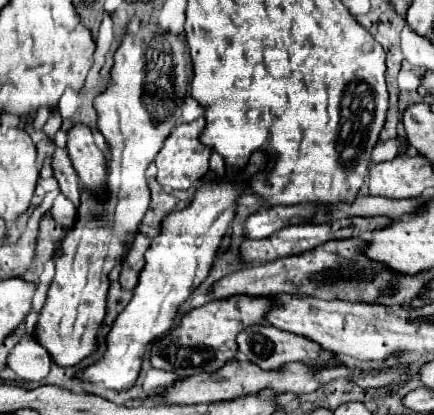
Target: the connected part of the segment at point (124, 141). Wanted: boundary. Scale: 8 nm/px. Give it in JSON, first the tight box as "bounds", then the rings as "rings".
{"bounds":[33,21,191,367],"rings":[[[151,21],[147,27],[139,27],[137,35],[125,33],[121,45],[117,47],[117,51],[115,51],[115,55],[113,55],[113,67],[111,67],[111,71],[109,71],[109,87],[107,87],[99,97],[95,97],[95,101],[93,101],[93,107],[95,107],[95,111],[97,111],[97,127],[99,127],[101,135],[105,137],[105,145],[107,145],[107,151],[109,151],[109,155],[107,155],[105,199],[97,199],[95,193],[91,193],[91,191],[87,191],[85,187],[81,187],[81,205],[79,205],[79,209],[77,209],[77,221],[75,221],[73,229],[67,231],[67,235],[65,235],[65,237],[61,239],[61,243],[59,243],[59,249],[57,249],[57,251],[59,251],[59,259],[57,259],[57,263],[55,263],[55,279],[53,279],[51,285],[49,285],[47,299],[45,299],[43,309],[39,311],[39,319],[37,319],[37,323],[35,323],[35,333],[33,333],[35,339],[47,349],[47,353],[49,353],[51,359],[53,359],[53,363],[57,363],[59,367],[73,367],[73,365],[81,363],[83,359],[91,357],[91,355],[97,351],[97,337],[99,337],[99,329],[101,329],[101,325],[103,325],[105,311],[107,311],[109,271],[111,271],[115,265],[121,265],[121,263],[123,263],[123,259],[125,259],[125,255],[127,255],[127,251],[129,251],[129,247],[131,247],[131,243],[133,243],[133,237],[135,237],[135,233],[137,233],[137,229],[139,229],[139,223],[141,223],[143,215],[145,215],[147,209],[149,209],[149,185],[147,185],[147,181],[145,181],[145,171],[147,171],[147,167],[155,161],[155,155],[159,153],[163,141],[169,137],[171,129],[179,123],[181,105],[183,105],[183,99],[185,99],[187,93],[189,93],[189,83],[191,83],[191,63],[189,63],[189,55],[187,55],[187,45],[185,45],[185,41],[183,41],[181,37],[177,37],[177,35],[173,35],[173,33],[169,33],[169,31],[165,31],[165,29],[161,29],[159,23],[153,23],[153,21]]]}

